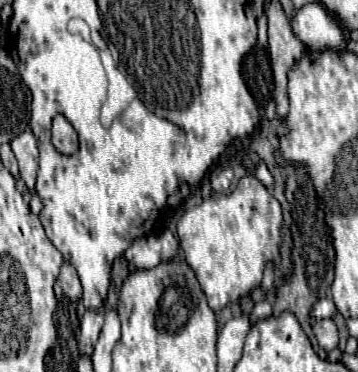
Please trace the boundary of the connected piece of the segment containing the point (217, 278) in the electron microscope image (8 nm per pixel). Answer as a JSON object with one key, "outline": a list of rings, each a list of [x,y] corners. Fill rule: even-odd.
{"outline":[[[254,176],[242,178],[238,186],[222,196],[210,198],[188,212],[178,222],[180,249],[196,272],[202,292],[214,312],[226,308],[232,300],[250,294],[262,282],[268,260],[278,258],[282,210],[278,200]]]}

